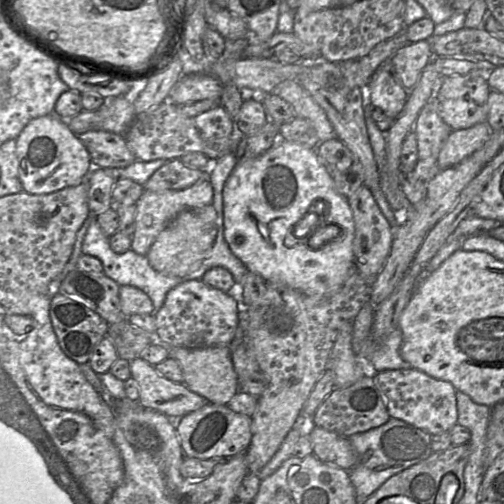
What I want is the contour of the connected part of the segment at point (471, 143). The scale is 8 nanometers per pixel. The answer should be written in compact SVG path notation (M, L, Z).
M487 122L467 129L452 130L440 150L437 159L439 169L448 169L469 157L485 144L490 132Z

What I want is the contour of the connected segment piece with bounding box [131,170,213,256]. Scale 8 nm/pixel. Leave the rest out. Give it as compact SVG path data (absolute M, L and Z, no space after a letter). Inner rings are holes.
M205 170L202 177L194 185L183 190L167 190L163 192L144 191L136 203L135 230L132 235L131 249L137 254L147 256L159 234L179 213L212 203L213 187L208 170Z

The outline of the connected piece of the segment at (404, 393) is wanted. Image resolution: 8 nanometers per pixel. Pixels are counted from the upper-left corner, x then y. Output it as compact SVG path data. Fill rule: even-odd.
M412 367L380 371L375 373L374 379L390 417L403 420L431 435L450 432L457 423L457 390L450 382L435 379Z

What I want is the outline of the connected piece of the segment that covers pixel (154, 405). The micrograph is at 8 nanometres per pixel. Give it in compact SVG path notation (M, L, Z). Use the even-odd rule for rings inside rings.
M141 357L130 361L131 377L138 383L138 402L146 409L151 409L166 415L168 418L181 418L193 411L204 407L208 401L199 394L191 391L184 383L173 382L157 372Z

